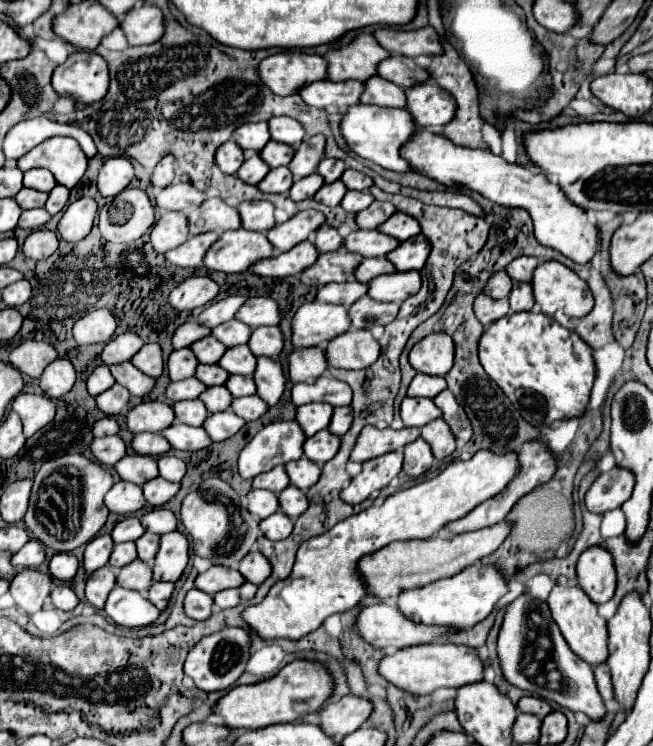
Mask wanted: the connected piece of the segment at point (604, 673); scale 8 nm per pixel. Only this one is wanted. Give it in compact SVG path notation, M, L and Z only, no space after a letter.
M599 663L593 667L593 673L595 673L595 683L597 683L597 689L603 697L603 701L611 701L613 699L613 685L611 685L611 677L609 677L609 667L605 663Z

